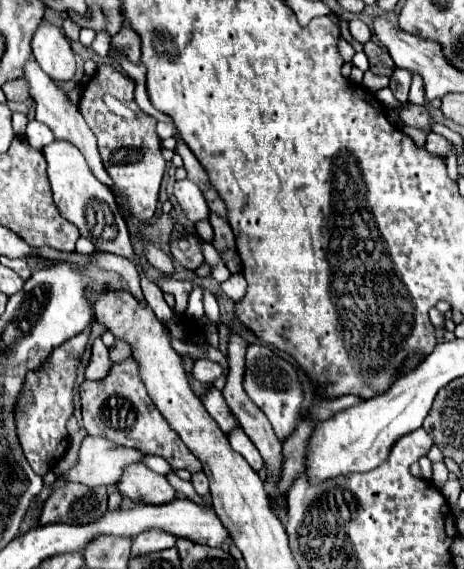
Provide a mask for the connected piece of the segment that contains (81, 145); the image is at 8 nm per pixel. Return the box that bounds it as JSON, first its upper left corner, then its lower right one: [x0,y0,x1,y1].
[23,58,113,188]

